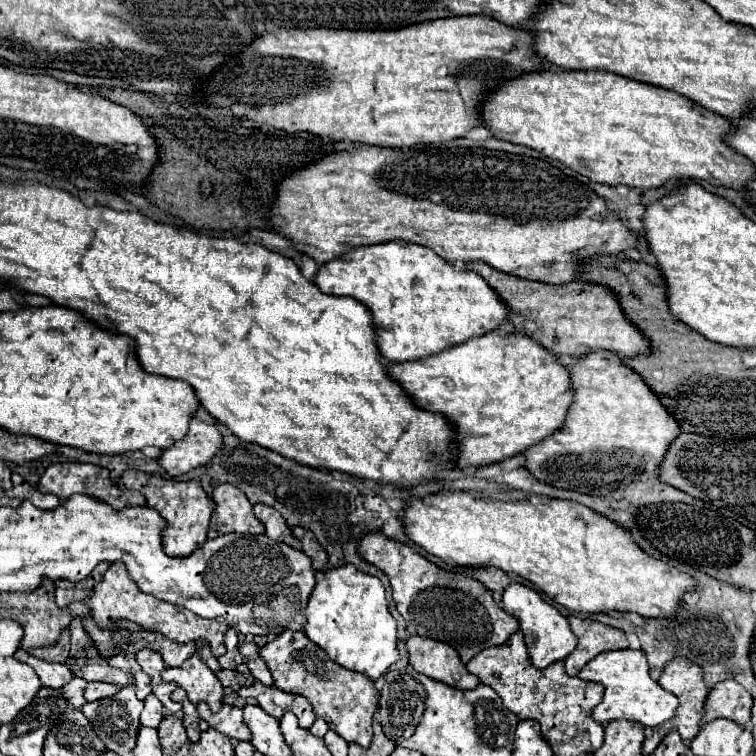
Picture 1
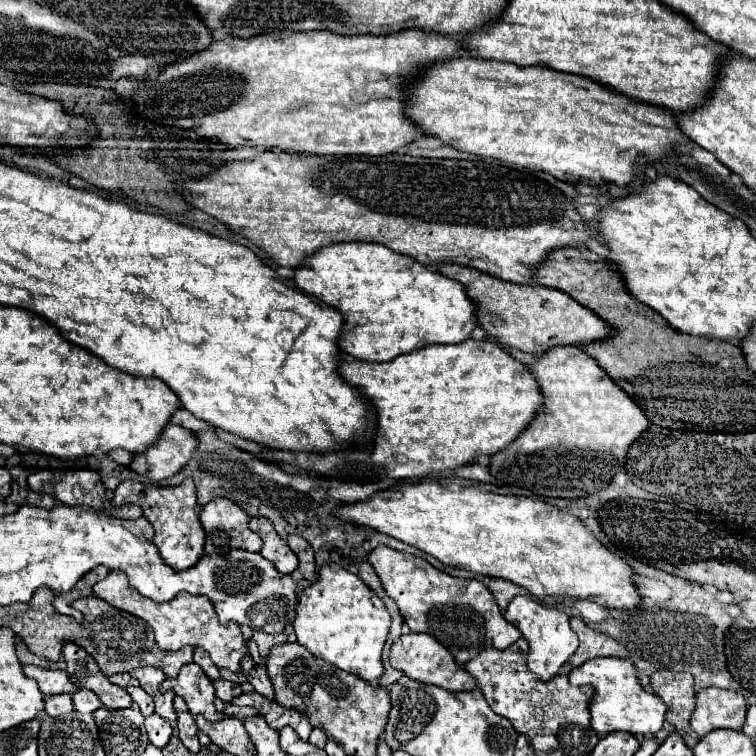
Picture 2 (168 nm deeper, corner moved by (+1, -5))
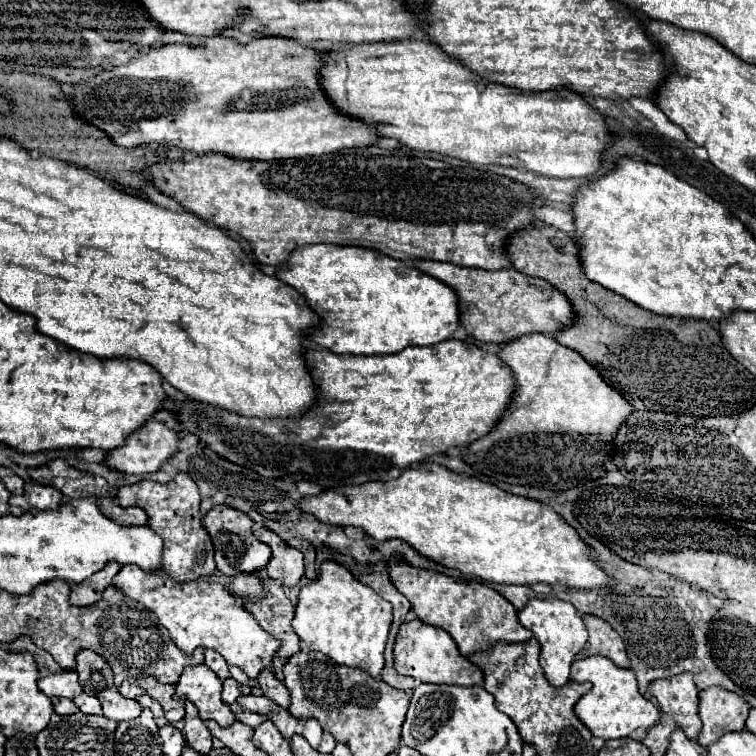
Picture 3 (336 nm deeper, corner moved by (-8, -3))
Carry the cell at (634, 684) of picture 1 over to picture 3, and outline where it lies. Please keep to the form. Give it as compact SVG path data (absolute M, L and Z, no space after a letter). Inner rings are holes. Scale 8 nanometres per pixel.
M588 656L572 664L570 680L574 682L592 682L592 690L584 694L576 704L576 716L590 728L594 736L604 740L630 736L636 728L652 728L662 718L662 710L644 698L638 690L636 674L630 668L618 668L612 660L604 656Z

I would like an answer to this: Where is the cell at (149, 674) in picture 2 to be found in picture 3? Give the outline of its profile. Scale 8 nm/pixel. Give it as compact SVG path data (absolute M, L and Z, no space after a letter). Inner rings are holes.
M146 676L146 678L142 678L142 680L136 680L136 684L142 686L148 696L152 696L154 700L158 700L158 702L164 706L164 710L174 708L174 706L170 704L170 700L174 698L174 686L172 686L172 684L170 684L170 686L168 686L168 684L162 684L162 682L154 680L154 676Z

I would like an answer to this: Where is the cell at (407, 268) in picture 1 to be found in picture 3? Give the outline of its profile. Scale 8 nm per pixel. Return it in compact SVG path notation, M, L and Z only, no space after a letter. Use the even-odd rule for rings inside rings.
M310 244L294 250L290 260L282 264L276 276L306 296L310 308L324 318L322 332L314 332L310 338L328 348L334 354L396 354L406 346L434 346L448 340L460 324L458 296L434 276L422 274L416 266L408 266L402 260L394 260L386 254L378 254L372 248L360 246L334 246L334 244Z

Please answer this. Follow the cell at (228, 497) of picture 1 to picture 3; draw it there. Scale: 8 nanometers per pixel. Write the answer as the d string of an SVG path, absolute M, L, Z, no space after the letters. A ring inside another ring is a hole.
M214 506L202 520L204 528L208 530L208 534L212 536L214 542L214 550L216 550L216 568L220 574L226 576L234 576L238 572L254 572L254 570L262 570L266 568L268 560L270 560L270 546L262 544L254 534L252 534L252 526L254 522L238 512L236 508L226 508L226 506Z

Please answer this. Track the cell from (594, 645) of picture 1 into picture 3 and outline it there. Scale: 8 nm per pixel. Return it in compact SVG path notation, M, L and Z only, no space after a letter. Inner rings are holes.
M584 614L582 618L584 618L584 624L586 624L590 636L588 636L586 648L576 659L600 654L600 656L610 658L614 664L628 668L630 664L628 664L628 656L626 656L626 646L622 642L622 638L618 636L618 632L608 622L604 622L602 618L596 618L592 614Z

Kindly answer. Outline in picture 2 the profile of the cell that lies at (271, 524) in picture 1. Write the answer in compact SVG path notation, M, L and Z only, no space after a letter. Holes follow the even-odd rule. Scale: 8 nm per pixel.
M255 518L249 522L249 530L259 534L263 540L261 556L273 562L275 570L279 574L293 574L297 570L297 556L287 548L287 544L279 538L279 534L273 530L271 522L265 522L265 518Z

